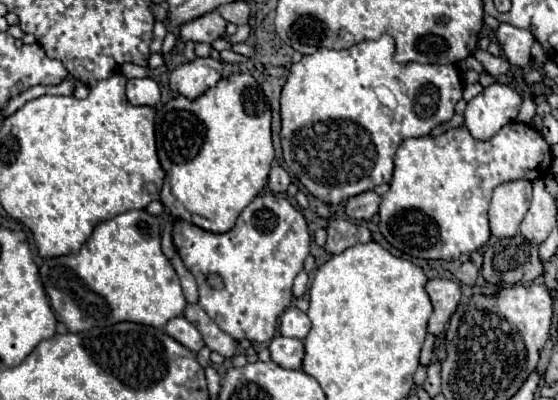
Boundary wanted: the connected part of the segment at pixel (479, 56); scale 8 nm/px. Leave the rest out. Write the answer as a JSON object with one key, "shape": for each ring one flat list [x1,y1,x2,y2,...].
{"shape":[[476,50,476,52,474,52,474,58,476,58,476,60,484,66,484,70,486,70,488,74,492,74,492,76,506,74,508,68,510,68,510,64,508,64,508,60,506,60,504,56,492,56,492,54,486,52,486,50]]}

